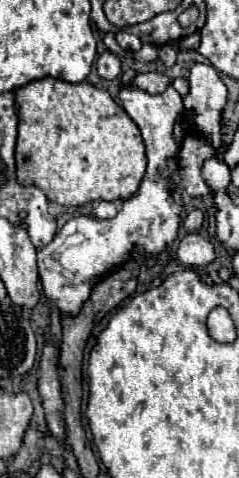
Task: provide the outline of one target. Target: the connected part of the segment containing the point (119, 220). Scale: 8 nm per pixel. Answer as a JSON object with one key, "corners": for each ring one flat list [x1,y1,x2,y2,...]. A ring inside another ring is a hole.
{"corners":[[123,87,119,91,119,99,143,135,149,161,147,173,137,193,123,203,121,211,113,219,101,221,95,217,73,217,57,231,49,245,37,251,45,305,49,311,57,311,59,317,79,315,81,307,85,307,85,299,89,299,89,291,93,291,93,283,97,283,101,275,109,275,109,271,117,271,117,267,125,267,125,263,133,261,135,249,147,259,161,255,177,239,181,227,183,201,181,193,173,189,173,175,177,173,179,157,173,127,175,119,183,111,183,99,173,87,169,87,163,95,149,95,133,87]]}

